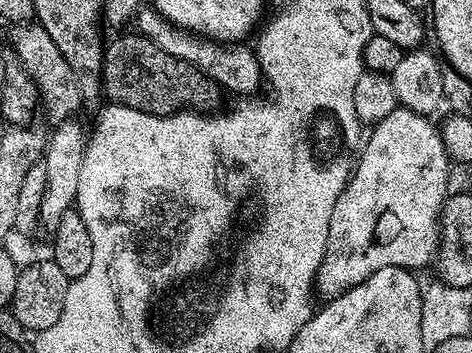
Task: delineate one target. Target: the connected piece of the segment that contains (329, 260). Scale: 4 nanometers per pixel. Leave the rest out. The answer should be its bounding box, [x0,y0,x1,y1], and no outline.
[315,106,450,298]

